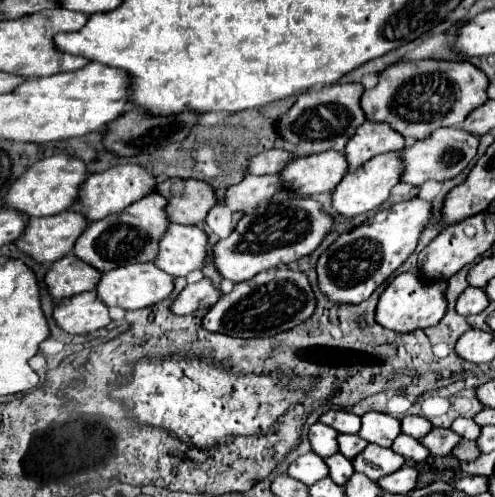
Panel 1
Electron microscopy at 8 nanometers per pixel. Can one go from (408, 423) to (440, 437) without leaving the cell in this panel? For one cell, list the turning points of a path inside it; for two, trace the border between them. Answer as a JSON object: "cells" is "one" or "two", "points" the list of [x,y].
{"cells":"two","points":[[419,439],[422,438],[422,436],[428,434],[428,432],[432,430],[433,427]]}

